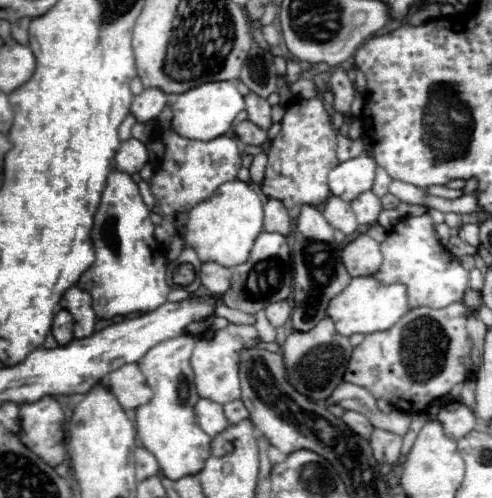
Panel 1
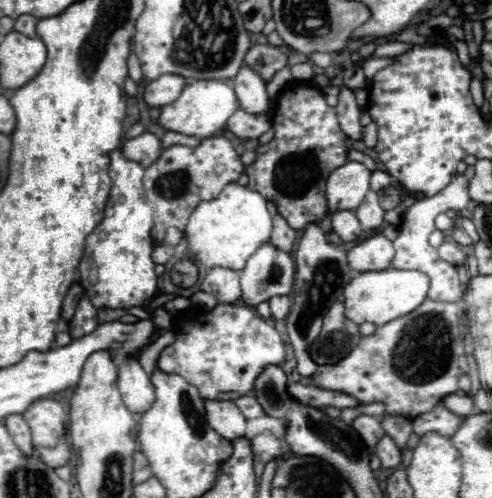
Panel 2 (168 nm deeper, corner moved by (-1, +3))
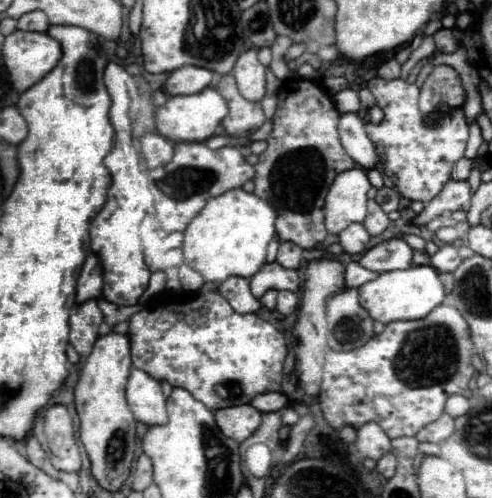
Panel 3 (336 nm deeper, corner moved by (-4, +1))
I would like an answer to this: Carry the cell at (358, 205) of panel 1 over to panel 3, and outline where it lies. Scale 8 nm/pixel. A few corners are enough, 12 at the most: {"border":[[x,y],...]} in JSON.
{"border":[[369,201],[363,221],[369,235],[379,235],[391,223],[377,201]]}

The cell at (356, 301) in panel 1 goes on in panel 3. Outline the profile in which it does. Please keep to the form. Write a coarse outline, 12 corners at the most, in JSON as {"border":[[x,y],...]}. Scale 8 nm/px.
{"border":[[433,267],[385,271],[359,287],[371,319],[423,319],[443,303]]}

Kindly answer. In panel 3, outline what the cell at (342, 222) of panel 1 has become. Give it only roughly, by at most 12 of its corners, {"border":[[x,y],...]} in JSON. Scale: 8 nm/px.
{"border":[[361,223],[339,233],[343,251],[363,253],[371,237]]}

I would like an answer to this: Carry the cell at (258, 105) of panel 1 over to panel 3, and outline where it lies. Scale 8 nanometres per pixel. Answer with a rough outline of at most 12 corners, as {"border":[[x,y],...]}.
{"border":[[257,51],[241,53],[233,77],[247,101],[265,97]]}

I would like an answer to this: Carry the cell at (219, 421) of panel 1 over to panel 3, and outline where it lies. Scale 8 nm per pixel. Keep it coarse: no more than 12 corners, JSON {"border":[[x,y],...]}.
{"border":[[251,405],[215,411],[223,435],[241,443],[259,427]]}

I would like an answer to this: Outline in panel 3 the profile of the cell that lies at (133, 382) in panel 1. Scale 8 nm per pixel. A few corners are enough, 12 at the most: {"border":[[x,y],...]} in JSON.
{"border":[[131,369],[127,405],[145,425],[167,423],[161,385]]}

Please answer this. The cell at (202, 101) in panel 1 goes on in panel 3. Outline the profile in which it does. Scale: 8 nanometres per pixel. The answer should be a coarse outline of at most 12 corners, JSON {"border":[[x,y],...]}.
{"border":[[207,87],[157,109],[157,133],[207,141],[227,117],[227,101]]}

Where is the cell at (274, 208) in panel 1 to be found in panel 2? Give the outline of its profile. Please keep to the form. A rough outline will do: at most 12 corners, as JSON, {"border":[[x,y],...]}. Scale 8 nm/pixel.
{"border":[[282,215],[274,217],[270,243],[290,253],[296,231]]}

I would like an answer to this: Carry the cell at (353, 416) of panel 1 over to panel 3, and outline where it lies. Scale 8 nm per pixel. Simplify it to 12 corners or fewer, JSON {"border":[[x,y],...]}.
{"border":[[377,423],[357,429],[357,451],[381,459],[391,439]]}

